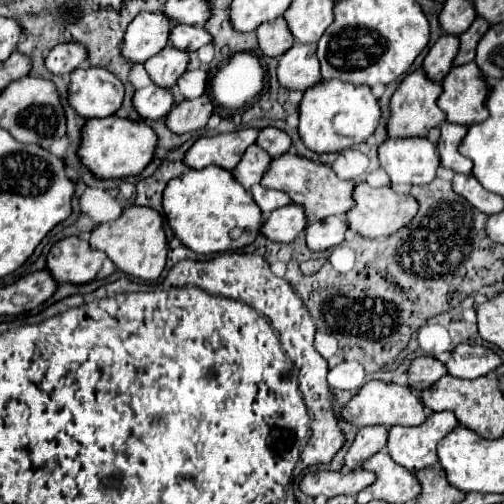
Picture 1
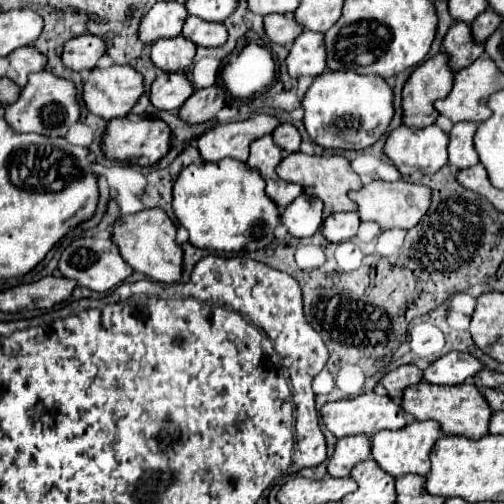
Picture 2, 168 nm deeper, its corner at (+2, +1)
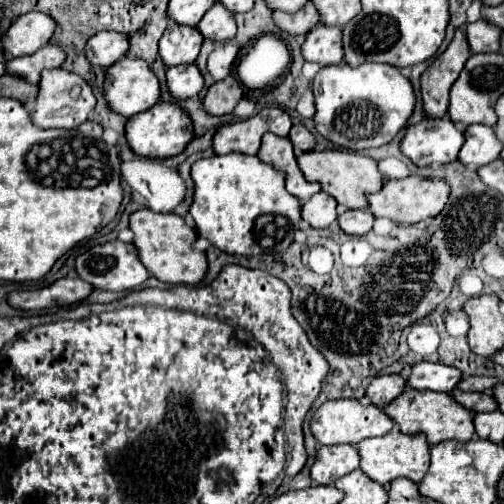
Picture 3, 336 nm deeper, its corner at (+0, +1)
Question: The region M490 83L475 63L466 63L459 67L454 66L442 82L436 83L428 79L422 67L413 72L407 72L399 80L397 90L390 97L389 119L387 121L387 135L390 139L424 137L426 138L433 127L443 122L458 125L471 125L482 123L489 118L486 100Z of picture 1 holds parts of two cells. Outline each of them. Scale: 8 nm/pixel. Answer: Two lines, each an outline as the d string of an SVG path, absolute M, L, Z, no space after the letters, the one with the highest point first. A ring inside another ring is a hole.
M475 62L452 67L440 84L442 93L437 99L437 106L444 111L446 122L466 125L468 128L489 118L486 100L488 93L490 93L490 83L484 78Z
M422 67L413 72L407 72L399 80L397 90L390 97L389 119L387 121L387 135L390 139L424 137L426 138L433 127L437 127L446 122L444 111L437 106L437 99L442 93L440 83L428 79Z

